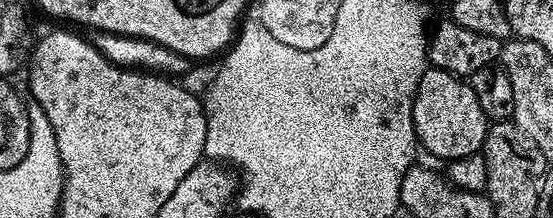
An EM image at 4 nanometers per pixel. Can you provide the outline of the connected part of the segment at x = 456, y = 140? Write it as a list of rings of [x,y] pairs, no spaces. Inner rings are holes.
[[[428,68],[421,76],[413,104],[413,124],[418,145],[435,158],[464,158],[482,151],[489,119],[481,112],[470,81],[458,74]]]

